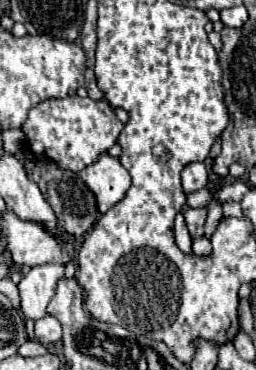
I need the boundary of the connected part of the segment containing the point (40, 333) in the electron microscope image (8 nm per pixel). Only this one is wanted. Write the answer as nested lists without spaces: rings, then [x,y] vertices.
[[[46,314],[42,320],[36,322],[34,334],[36,334],[36,340],[40,344],[48,346],[48,344],[54,344],[54,342],[58,342],[62,338],[62,326],[54,316]]]

